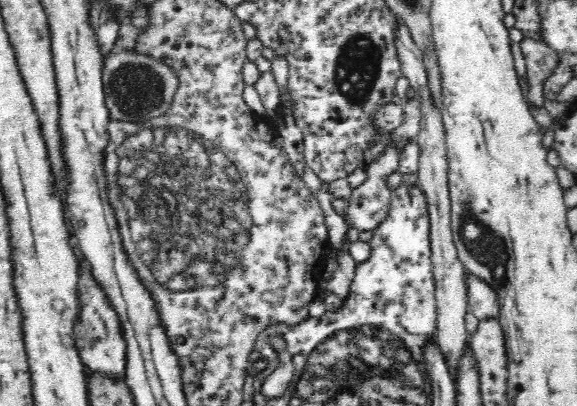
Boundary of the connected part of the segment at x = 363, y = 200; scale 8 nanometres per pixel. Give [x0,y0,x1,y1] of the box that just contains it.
[346,148,399,232]

